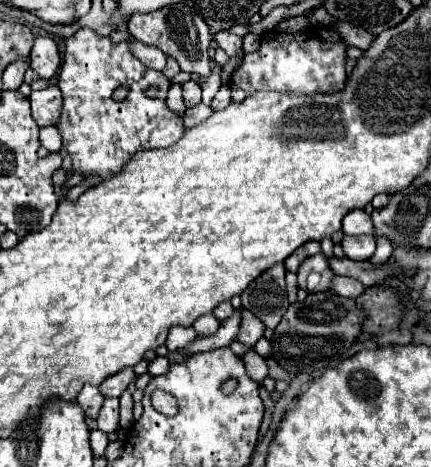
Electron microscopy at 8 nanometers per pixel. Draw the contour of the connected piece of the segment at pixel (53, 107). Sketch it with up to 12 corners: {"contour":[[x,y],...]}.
{"contour":[[49,85],[29,95],[39,127],[55,125],[61,91]]}

